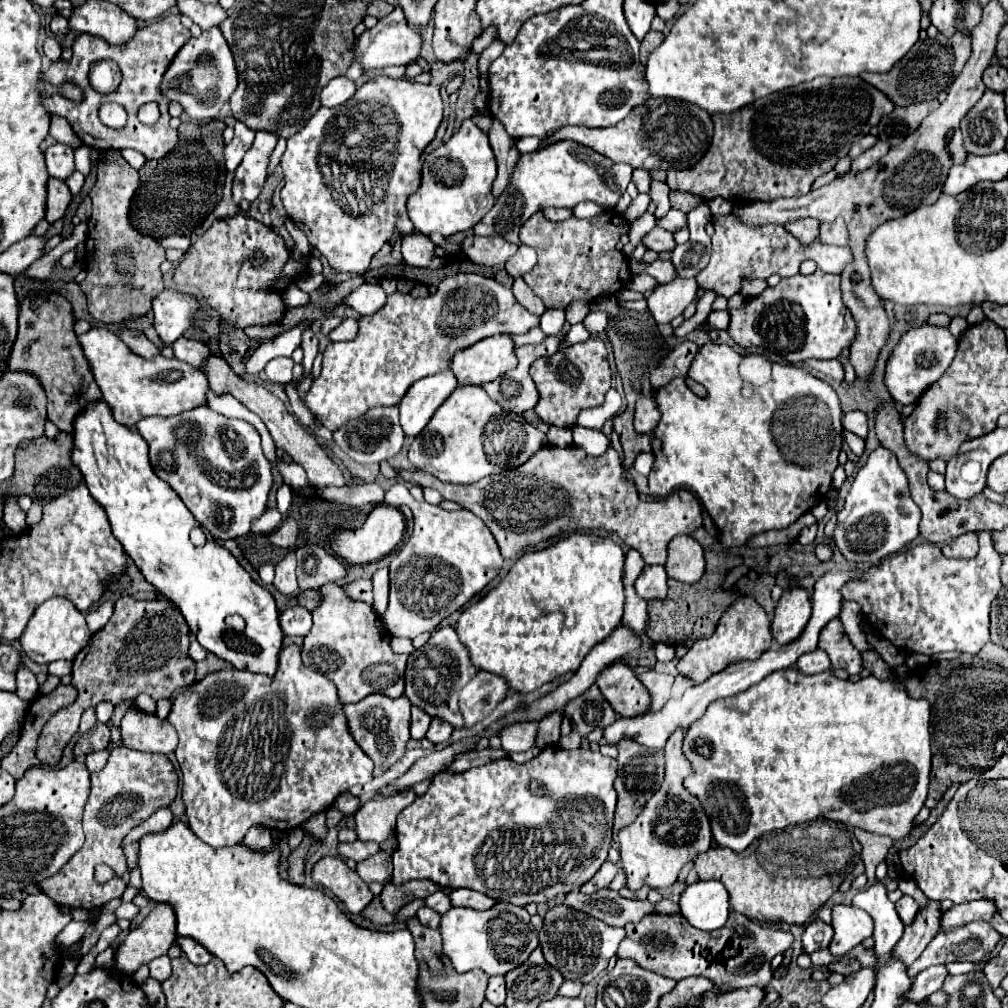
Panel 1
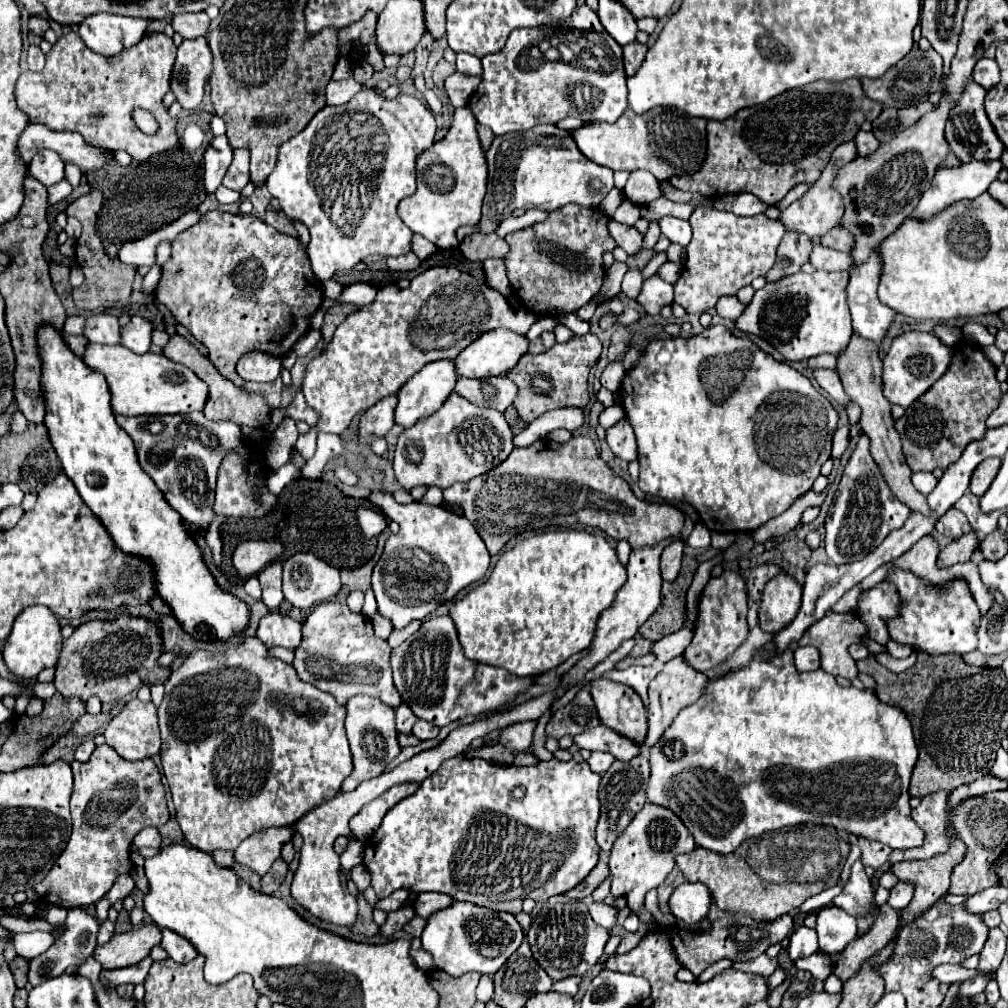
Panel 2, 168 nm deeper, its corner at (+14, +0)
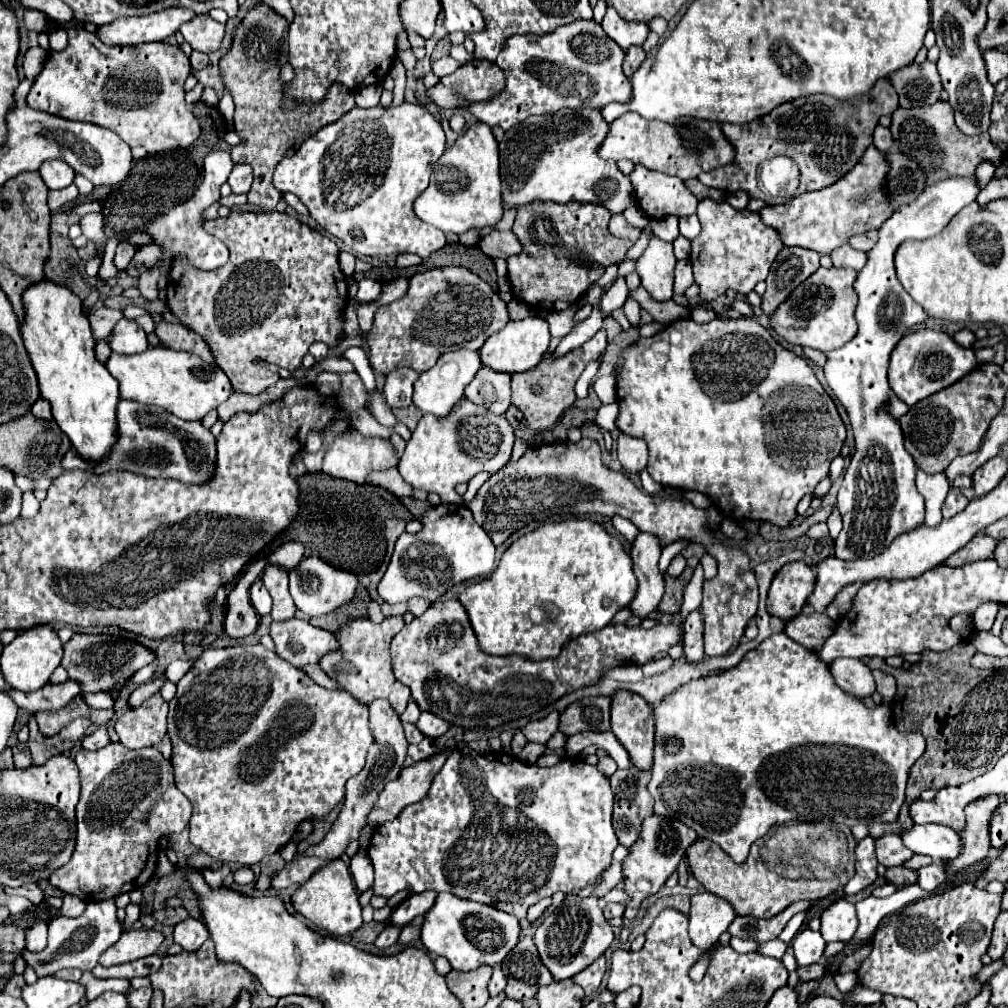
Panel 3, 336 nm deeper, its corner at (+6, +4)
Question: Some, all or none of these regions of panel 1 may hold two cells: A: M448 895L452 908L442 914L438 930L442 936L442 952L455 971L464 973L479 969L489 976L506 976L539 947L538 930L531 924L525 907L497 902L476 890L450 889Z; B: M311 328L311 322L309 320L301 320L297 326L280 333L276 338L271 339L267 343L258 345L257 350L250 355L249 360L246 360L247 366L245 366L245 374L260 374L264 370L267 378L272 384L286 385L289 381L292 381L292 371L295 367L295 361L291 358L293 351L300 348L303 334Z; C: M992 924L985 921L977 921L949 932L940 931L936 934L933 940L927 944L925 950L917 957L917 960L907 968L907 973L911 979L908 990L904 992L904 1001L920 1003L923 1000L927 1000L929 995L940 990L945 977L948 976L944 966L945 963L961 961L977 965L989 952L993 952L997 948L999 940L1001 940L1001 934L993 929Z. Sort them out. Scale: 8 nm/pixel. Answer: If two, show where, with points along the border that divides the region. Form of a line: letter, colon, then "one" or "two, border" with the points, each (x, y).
A: two, border (498, 902), (493, 907), (484, 910), (462, 905), (452, 907)
B: two, border (290, 357), (273, 357), (264, 366), (264, 369)
C: two, border (943, 965), (933, 964), (925, 967), (911, 978)

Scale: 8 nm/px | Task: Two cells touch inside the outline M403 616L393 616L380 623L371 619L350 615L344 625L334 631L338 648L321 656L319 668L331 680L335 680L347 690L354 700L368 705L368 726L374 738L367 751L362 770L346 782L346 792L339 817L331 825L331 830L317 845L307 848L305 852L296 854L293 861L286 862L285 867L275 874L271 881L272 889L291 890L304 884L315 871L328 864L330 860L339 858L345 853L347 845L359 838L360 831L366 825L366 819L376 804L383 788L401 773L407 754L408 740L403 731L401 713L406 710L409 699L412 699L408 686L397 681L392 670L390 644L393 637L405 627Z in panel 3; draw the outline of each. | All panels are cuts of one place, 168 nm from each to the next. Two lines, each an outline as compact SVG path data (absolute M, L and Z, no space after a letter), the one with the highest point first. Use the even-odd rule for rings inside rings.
M350 615L344 625L334 631L338 648L321 656L319 668L331 680L335 680L341 687L347 690L354 700L368 705L375 699L389 700L397 715L406 710L409 699L412 699L408 686L397 681L392 670L390 656L390 644L393 637L405 627L403 616L393 616L384 619L380 623L371 619Z
M375 699L368 704L368 726L371 729L374 740L367 751L364 767L346 782L343 808L341 808L339 817L333 822L331 830L329 830L322 842L308 847L301 854L296 854L293 857L293 861L286 862L285 867L280 872L277 872L273 881L271 881L272 889L280 891L282 889L291 890L296 888L300 884L307 882L315 871L324 867L330 860L339 858L344 854L347 845L359 838L360 831L366 825L367 815L371 812L373 805L376 804L383 788L389 781L395 780L400 775L410 743L406 740L400 715L397 715L397 711L394 711L393 705L390 705L389 700Z

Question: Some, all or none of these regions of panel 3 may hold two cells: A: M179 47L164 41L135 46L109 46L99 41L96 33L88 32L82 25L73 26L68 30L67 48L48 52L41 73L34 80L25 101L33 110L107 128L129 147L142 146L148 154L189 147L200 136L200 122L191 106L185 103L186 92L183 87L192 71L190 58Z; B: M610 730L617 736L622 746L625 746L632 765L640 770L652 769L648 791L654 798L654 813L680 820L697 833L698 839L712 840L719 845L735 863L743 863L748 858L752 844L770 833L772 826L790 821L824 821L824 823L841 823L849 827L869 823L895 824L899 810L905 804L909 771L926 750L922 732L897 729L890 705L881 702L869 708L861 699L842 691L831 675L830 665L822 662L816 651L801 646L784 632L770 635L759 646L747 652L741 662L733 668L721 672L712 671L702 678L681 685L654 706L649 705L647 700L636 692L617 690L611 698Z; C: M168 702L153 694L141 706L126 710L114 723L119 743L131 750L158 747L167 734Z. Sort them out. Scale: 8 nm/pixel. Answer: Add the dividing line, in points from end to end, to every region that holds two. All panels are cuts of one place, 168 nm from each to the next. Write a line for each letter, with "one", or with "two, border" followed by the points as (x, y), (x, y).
A: one
B: two, border (653, 706), (653, 737), (652, 768)
C: one

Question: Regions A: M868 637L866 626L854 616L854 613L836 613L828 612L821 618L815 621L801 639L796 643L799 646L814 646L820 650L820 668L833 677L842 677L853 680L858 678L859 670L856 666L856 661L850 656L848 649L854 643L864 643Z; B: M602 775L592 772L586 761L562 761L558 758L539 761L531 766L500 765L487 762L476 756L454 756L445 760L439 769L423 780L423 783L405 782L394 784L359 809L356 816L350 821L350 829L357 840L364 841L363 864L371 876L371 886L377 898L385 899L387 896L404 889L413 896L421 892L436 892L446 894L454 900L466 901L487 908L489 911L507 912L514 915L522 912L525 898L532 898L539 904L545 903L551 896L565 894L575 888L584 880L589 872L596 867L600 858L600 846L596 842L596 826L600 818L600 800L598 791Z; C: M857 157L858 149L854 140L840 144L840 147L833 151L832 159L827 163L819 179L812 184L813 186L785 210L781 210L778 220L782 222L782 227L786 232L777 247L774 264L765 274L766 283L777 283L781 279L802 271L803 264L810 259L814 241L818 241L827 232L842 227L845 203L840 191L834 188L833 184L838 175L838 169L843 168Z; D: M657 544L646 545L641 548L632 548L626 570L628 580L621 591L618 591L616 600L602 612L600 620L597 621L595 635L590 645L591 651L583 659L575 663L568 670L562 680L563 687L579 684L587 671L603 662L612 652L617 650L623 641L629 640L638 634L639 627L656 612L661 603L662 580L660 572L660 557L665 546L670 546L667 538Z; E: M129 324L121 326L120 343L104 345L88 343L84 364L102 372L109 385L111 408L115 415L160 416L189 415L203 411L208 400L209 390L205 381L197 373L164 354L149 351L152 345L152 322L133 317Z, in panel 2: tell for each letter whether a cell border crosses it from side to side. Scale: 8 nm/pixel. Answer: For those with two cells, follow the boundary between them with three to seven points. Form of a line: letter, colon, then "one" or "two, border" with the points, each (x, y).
A: one
B: two, border (420, 783), (411, 795), (395, 803), (384, 814), (378, 827), (364, 841)
C: two, border (786, 231), (789, 230), (794, 233), (803, 234), (813, 241)
D: one
E: two, border (119, 343), (136, 353), (148, 351)

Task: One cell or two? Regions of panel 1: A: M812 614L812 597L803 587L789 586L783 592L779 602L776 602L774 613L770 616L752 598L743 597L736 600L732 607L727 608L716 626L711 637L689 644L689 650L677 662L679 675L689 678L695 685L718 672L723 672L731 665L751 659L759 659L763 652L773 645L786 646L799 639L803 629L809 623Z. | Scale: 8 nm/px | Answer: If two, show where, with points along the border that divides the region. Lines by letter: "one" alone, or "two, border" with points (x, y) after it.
A: two, border (771, 616), (771, 635), (775, 643)

